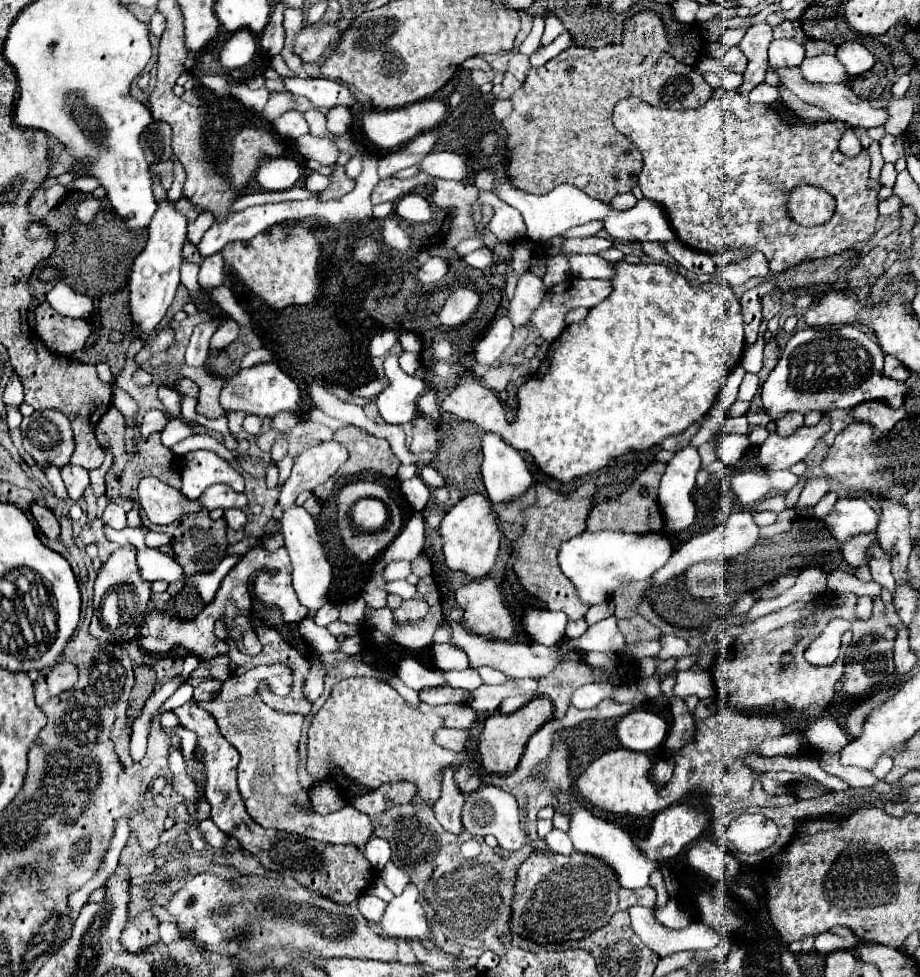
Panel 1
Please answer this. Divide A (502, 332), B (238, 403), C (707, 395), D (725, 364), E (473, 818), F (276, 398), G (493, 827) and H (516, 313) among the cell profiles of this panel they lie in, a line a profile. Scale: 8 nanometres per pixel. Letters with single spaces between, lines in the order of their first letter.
A
B F
C D
E G
H

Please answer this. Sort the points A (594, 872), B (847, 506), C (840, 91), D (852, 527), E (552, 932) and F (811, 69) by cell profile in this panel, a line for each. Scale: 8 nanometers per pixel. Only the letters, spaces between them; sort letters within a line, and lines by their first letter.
A E
B D
C
F

